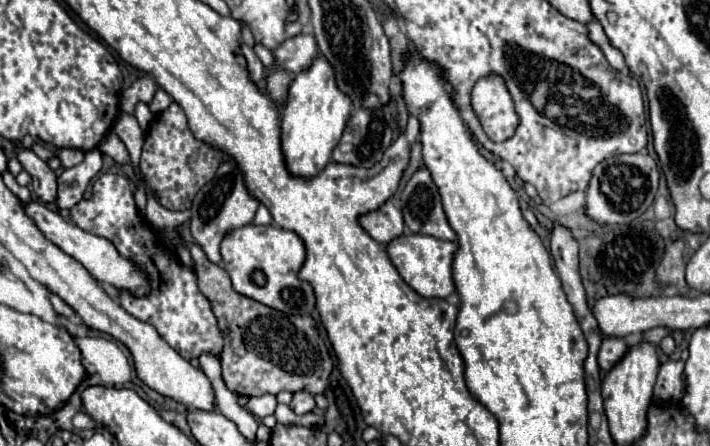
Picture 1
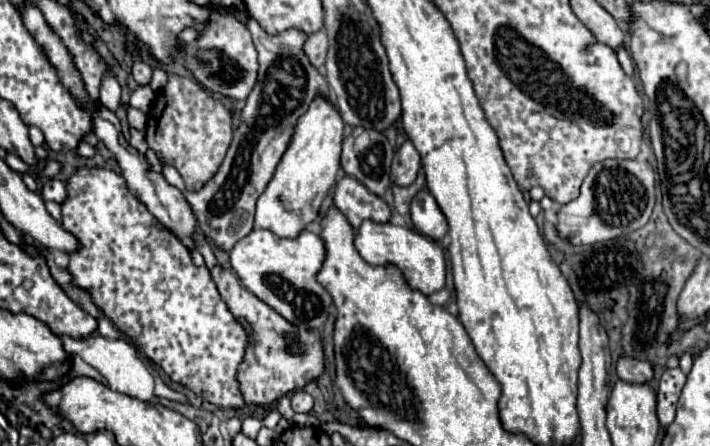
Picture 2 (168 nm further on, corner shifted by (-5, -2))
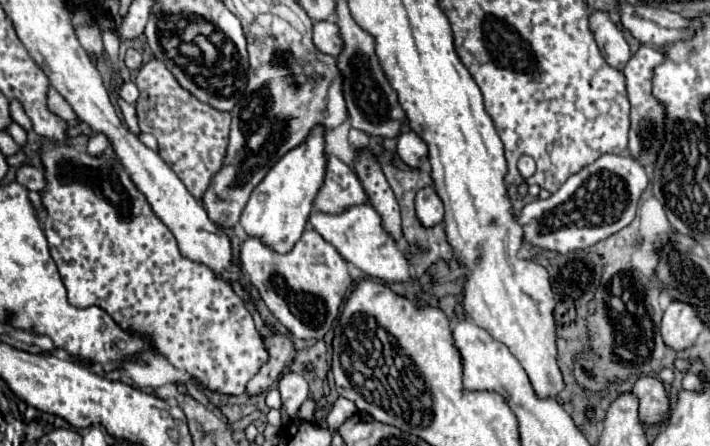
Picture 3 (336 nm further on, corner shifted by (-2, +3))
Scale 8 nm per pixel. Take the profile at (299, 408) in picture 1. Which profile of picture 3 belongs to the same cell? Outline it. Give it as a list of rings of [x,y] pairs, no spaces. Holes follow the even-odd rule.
[[[286,373],[280,383],[278,389],[282,393],[282,419],[284,423],[292,423],[298,415],[300,405],[308,399],[308,383],[302,375],[298,373]]]

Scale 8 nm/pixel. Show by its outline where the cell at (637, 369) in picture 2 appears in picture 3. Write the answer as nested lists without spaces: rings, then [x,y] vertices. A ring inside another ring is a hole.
[[[642,375],[636,379],[632,393],[640,399],[640,407],[642,407],[642,415],[650,421],[664,421],[668,415],[668,399],[666,399],[666,389],[662,385],[660,379],[650,377],[650,375]]]

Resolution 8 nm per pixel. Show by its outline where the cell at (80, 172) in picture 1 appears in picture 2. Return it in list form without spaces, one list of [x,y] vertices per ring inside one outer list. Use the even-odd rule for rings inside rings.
[[[51,178],[49,182],[43,184],[41,188],[41,198],[47,200],[55,200],[55,202],[63,202],[67,198],[67,190],[65,190],[65,182],[61,182],[59,178]]]

